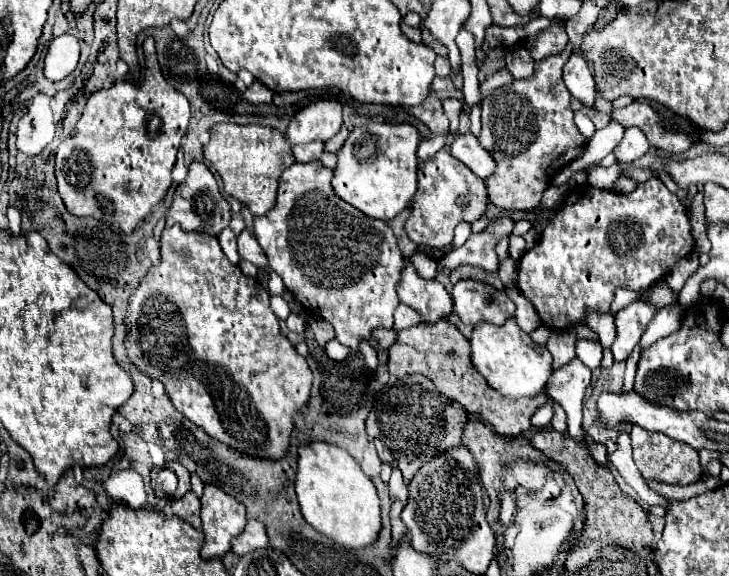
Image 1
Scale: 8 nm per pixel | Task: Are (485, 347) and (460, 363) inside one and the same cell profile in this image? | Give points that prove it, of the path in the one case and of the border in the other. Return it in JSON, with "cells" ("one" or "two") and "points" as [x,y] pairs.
{"cells":"two","points":[[470,341],[471,358],[474,367],[498,393],[509,398],[530,399],[536,398],[541,394],[547,394]]}

